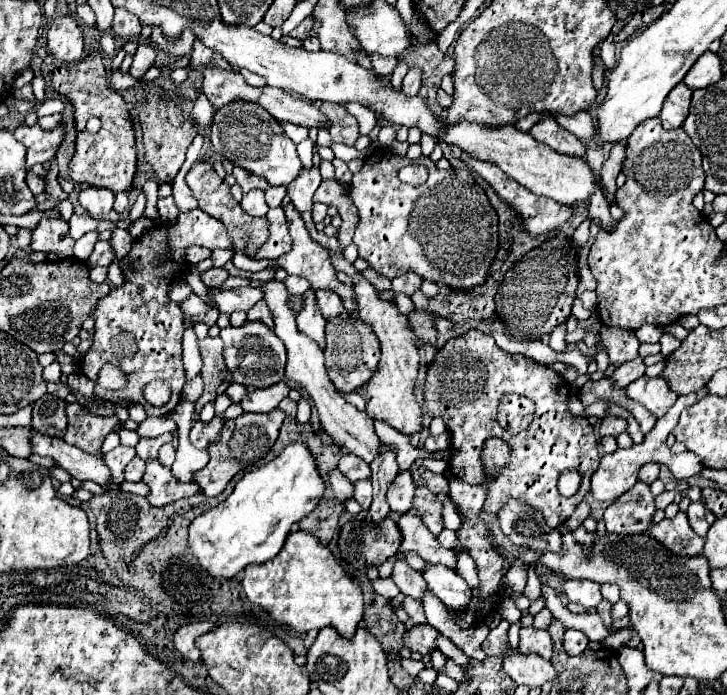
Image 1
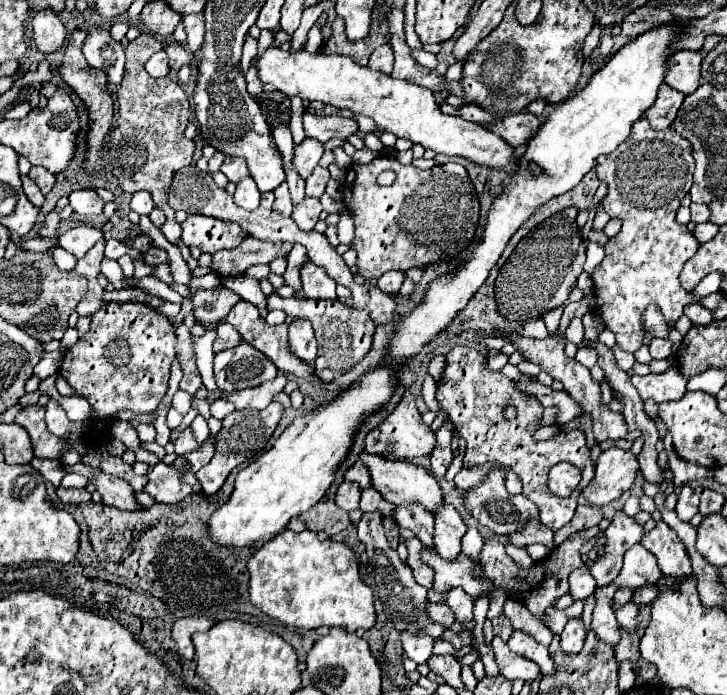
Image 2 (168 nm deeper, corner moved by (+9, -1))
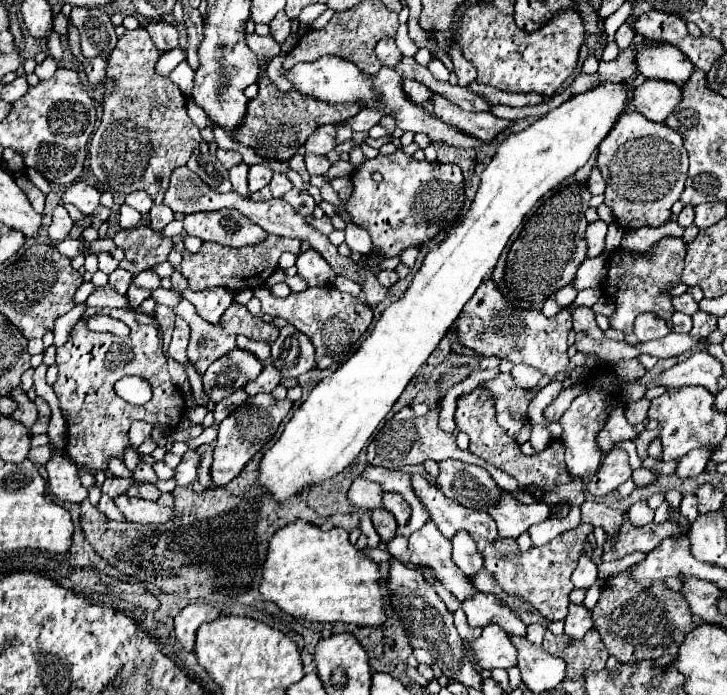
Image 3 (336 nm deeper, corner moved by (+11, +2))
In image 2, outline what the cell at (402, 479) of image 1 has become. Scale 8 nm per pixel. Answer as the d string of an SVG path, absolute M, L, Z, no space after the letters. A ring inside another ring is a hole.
M400 505L396 507L394 519L400 527L412 529L414 535L420 539L424 549L436 549L434 547L434 517L426 513L420 505Z

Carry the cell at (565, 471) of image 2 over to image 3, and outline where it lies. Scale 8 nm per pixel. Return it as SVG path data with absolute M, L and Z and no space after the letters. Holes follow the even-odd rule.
M590 388L588 392L582 392L560 418L560 426L564 430L562 442L566 446L566 466L568 466L568 472L572 472L572 476L580 476L580 478L590 476L600 466L602 450L596 444L596 432L602 428L602 422L610 408L610 398L612 396L606 394L604 390Z

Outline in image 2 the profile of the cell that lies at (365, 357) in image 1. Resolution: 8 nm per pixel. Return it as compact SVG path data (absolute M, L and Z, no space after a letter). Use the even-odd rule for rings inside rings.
M270 295L266 297L266 309L282 309L288 317L292 319L306 319L312 323L316 341L318 341L318 355L314 359L314 369L316 375L322 381L332 381L340 375L344 375L346 371L350 371L368 351L372 345L372 335L374 335L374 321L370 319L368 311L358 311L352 307L346 307L344 303L340 303L338 299L322 299L322 301L314 301L314 299L284 299L280 295Z

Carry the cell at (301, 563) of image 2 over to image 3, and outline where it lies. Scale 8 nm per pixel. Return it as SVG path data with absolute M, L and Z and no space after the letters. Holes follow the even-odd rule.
M292 522L280 528L270 544L266 562L262 568L262 582L260 582L260 596L264 600L274 602L282 612L290 614L296 620L310 620L310 622L346 622L356 626L380 626L386 620L382 608L382 594L378 588L378 566L376 562L368 560L348 542L348 532L342 528L332 528L328 532L320 530L308 522Z

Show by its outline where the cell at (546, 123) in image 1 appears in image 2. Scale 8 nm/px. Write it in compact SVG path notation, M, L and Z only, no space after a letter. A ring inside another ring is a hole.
M516 113L516 115L510 115L510 117L498 119L494 125L482 123L482 127L496 133L508 145L512 145L514 149L520 151L520 149L526 147L528 139L540 129L540 123L538 123L536 115L532 115L532 113Z

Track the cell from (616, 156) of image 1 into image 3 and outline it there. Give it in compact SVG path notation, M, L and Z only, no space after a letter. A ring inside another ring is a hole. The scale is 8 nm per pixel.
M596 220L586 228L586 242L588 242L588 256L600 256L604 250L604 236L608 232L608 224L604 220Z

